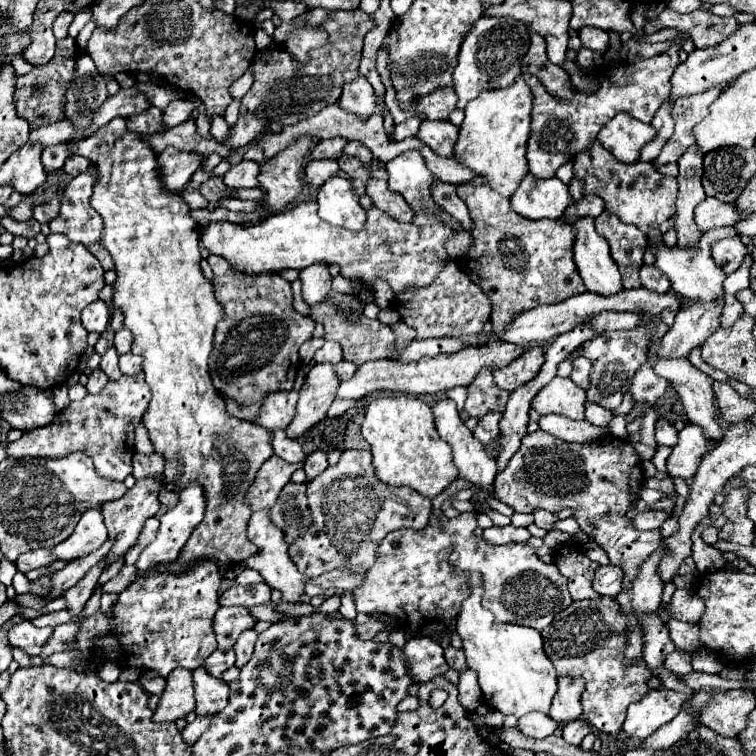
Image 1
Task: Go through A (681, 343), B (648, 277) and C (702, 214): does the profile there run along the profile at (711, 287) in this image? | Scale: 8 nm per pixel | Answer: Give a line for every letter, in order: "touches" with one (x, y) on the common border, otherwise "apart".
A: touches (708, 300)
B: touches (664, 274)
C: touches (717, 227)

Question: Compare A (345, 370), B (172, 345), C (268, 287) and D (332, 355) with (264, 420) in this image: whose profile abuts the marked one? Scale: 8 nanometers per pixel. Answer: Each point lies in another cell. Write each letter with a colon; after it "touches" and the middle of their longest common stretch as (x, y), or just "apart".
A: apart
B: touches (261, 426)
C: touches (274, 391)
D: apart

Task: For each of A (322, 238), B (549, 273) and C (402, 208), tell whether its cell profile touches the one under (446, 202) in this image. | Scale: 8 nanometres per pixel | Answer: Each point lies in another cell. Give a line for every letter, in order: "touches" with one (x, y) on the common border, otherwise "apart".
A: touches (430, 194)
B: touches (466, 207)
C: apart

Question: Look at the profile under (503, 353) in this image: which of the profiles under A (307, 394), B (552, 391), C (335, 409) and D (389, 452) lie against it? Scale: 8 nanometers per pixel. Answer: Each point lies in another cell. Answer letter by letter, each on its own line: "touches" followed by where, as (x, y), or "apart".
A: touches (337, 389)
B: apart
C: touches (348, 399)
D: touches (399, 393)

